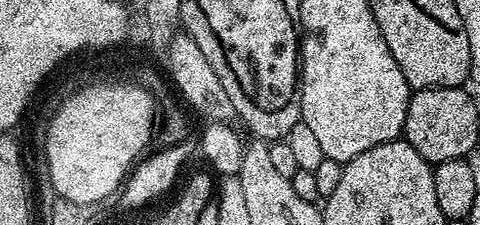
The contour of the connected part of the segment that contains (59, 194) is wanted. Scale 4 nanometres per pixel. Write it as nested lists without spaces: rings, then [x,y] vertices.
[[[108,80],[76,91],[59,103],[57,110],[60,111],[49,120],[48,131],[44,134],[44,158],[48,161],[48,178],[56,189],[55,197],[80,205],[103,203],[121,189],[134,163],[149,149],[148,142],[150,146],[154,138],[154,123],[158,118],[155,101],[141,87],[126,81]]]

